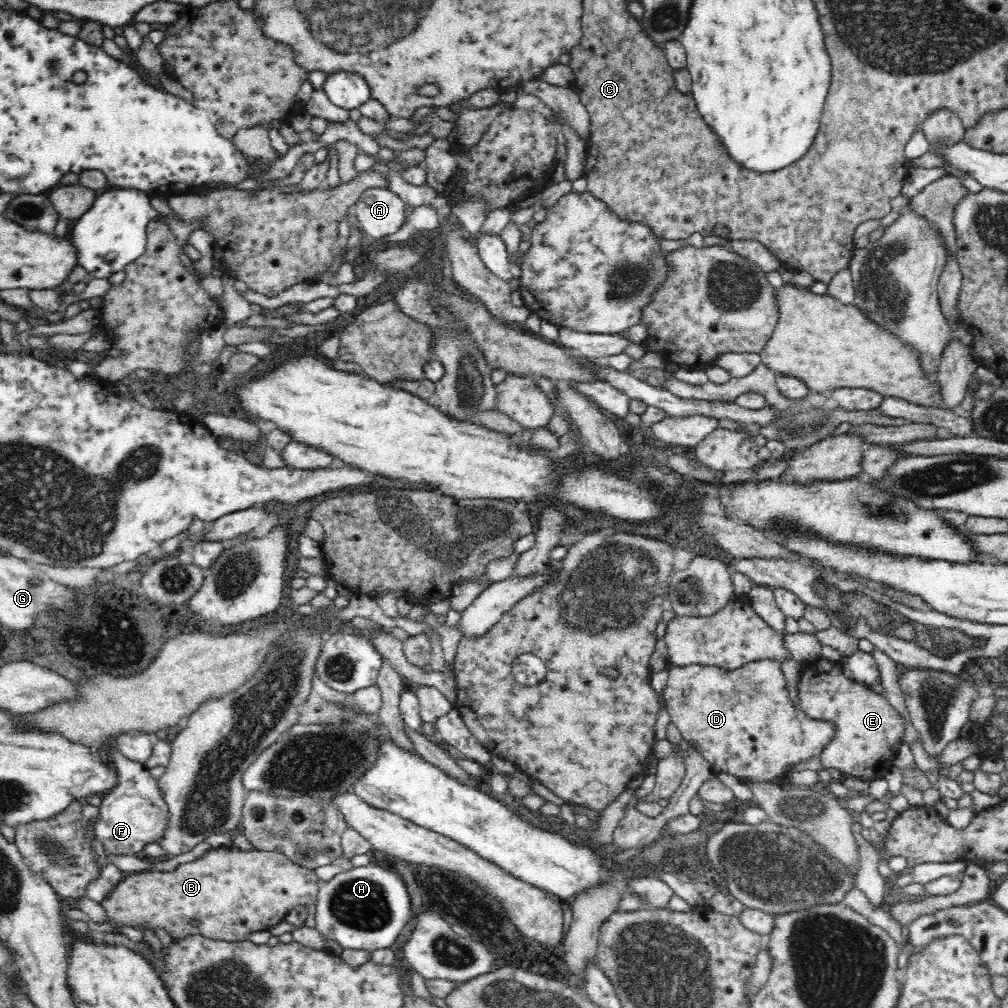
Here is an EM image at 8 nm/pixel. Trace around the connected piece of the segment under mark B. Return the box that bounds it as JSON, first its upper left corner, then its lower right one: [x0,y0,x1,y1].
[101,847,321,942]

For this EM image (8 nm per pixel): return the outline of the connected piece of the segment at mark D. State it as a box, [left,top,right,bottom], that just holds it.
[663,659,836,783]

